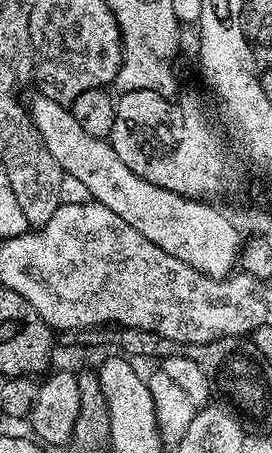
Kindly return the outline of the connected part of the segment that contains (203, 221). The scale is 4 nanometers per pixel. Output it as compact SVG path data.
M36 95L32 102L27 102L26 108L38 135L46 143L46 151L54 155L65 174L74 176L86 187L91 200L102 207L110 207L118 219L126 219L126 223L130 223L138 235L146 235L154 247L162 247L166 255L182 259L182 263L194 267L202 275L223 279L237 268L242 236L226 219L223 208L215 209L207 205L207 200L183 197L174 191L166 191L166 187L146 183L146 179L134 175L134 171L118 159L118 151L114 151L105 138L82 131L69 106Z

